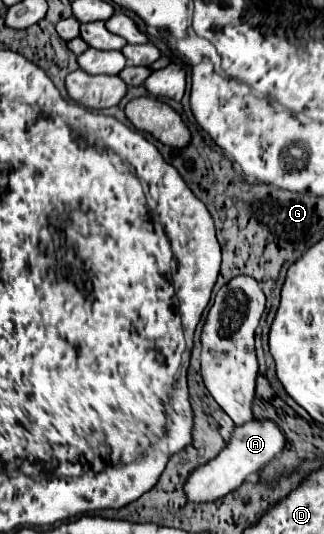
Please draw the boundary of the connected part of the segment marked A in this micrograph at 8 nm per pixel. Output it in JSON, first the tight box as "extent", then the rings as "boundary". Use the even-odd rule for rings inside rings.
{"extent":[183,421,285,503],"boundary":[[[249,421],[241,427],[235,427],[233,439],[229,445],[213,459],[203,463],[201,467],[193,469],[183,485],[185,497],[191,503],[211,503],[227,493],[235,491],[245,479],[249,479],[253,473],[257,473],[263,465],[267,465],[277,453],[281,453],[285,447],[285,435],[281,435],[279,427],[273,427],[273,423],[261,423],[261,421]]]}

